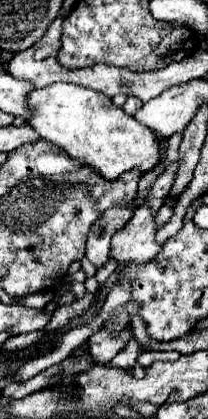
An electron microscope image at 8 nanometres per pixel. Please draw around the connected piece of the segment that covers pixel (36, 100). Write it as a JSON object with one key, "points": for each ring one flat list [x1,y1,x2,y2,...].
{"points":[[53,83,43,89,33,89,27,95,27,107,31,111,27,123,41,139,55,143,71,159,97,169,105,179,117,179,129,169,151,171,161,159,155,133,115,107,107,95,93,89,73,83]]}

